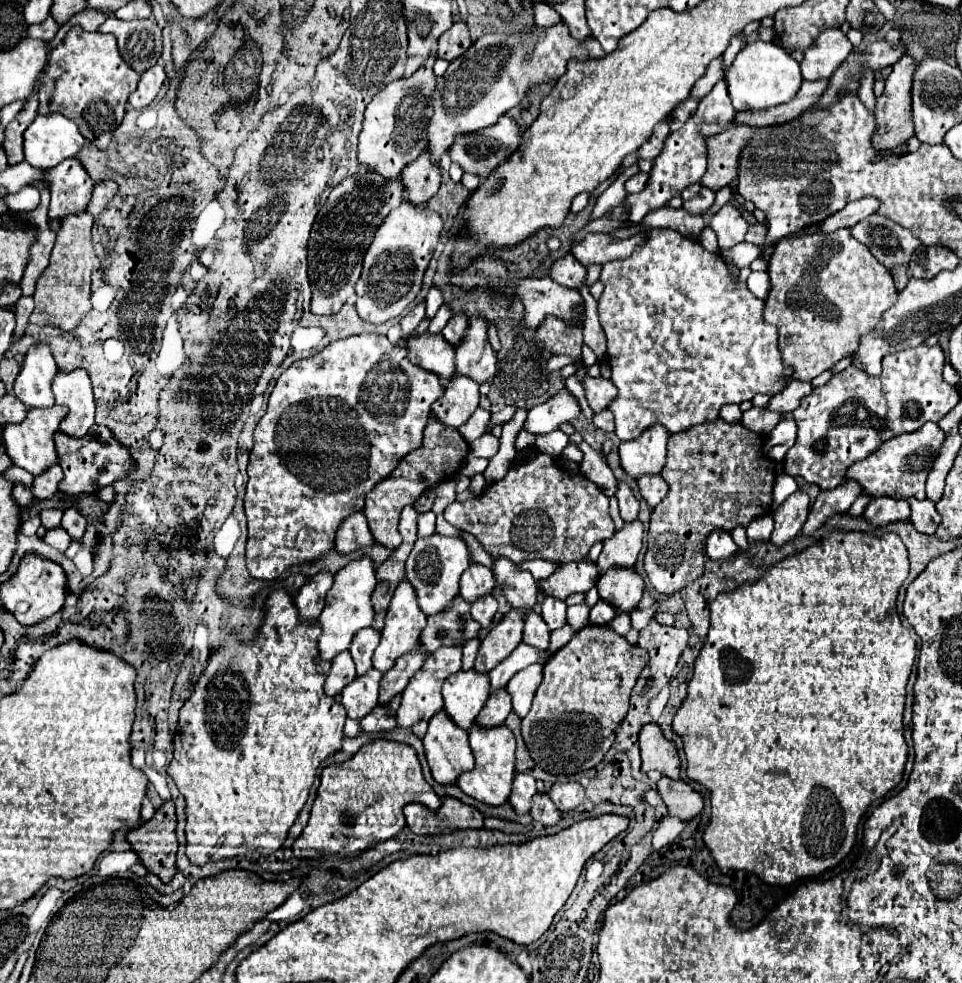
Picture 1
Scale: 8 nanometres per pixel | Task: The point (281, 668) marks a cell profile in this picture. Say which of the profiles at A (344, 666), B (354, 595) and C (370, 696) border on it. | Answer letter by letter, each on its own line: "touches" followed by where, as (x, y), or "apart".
A: touches (324, 683)
B: touches (317, 644)
C: touches (343, 707)

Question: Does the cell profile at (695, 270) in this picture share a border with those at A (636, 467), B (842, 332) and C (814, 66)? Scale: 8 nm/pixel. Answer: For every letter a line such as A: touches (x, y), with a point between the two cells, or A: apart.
A: touches (646, 429)
B: touches (778, 336)
C: apart

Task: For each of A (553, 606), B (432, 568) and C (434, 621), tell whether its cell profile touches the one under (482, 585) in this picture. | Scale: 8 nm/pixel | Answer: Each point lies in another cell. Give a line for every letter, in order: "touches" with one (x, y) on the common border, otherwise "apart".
A: apart
B: touches (460, 579)
C: touches (464, 600)

